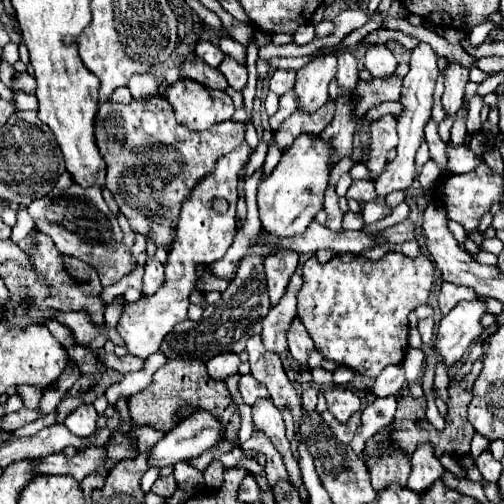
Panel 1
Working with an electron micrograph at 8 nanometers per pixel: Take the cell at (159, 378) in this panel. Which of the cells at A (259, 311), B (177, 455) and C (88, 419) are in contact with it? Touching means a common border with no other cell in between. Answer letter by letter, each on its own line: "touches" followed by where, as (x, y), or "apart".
A: touches (188, 358)
B: touches (216, 418)
C: apart

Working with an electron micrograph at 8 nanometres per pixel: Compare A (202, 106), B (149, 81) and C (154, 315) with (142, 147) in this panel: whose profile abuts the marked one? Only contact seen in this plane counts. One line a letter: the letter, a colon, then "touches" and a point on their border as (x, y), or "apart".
A: touches (185, 125)
B: touches (145, 95)
C: touches (194, 187)

